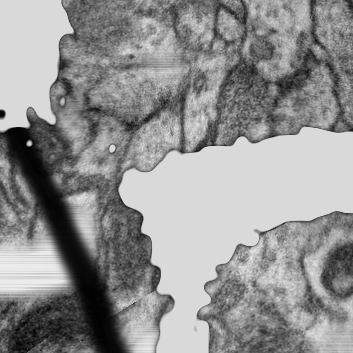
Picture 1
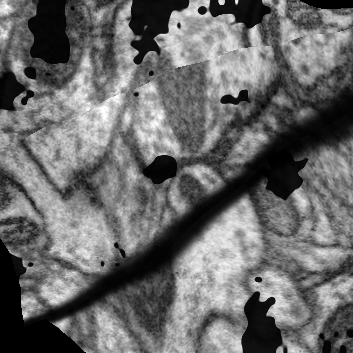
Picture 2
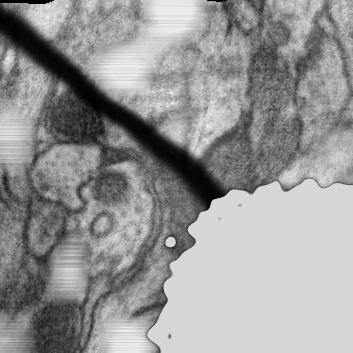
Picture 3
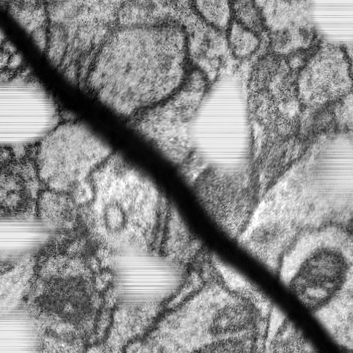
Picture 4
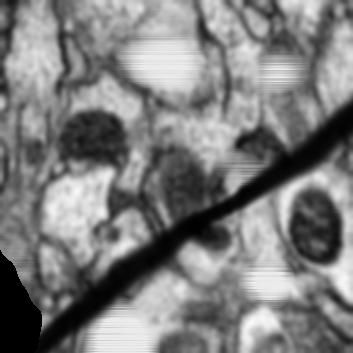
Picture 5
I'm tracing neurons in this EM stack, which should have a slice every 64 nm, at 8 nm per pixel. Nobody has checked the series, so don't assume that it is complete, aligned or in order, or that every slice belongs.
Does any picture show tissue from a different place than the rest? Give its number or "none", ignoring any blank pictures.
2

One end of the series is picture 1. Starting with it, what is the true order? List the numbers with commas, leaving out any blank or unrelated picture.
1, 3, 4, 5

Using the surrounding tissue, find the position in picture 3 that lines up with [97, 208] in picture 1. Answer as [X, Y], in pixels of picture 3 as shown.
[145, 175]

